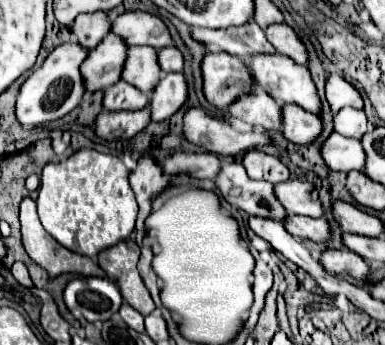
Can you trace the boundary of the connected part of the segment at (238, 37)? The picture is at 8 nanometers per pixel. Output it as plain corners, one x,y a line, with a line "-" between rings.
256,22
244,26
230,26
224,30
202,30
202,28
190,30
194,40
206,44
210,50
218,48
242,60
248,60
258,54
274,54
274,46
266,40
264,30

